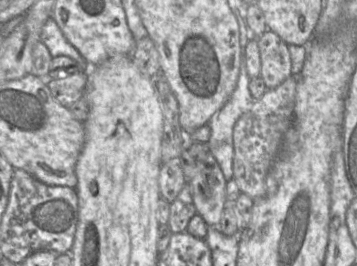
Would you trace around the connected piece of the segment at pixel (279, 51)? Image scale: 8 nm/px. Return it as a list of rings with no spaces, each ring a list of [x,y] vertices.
[[[269,29],[259,35],[256,41],[261,59],[260,76],[267,90],[275,88],[292,76],[288,44]]]

